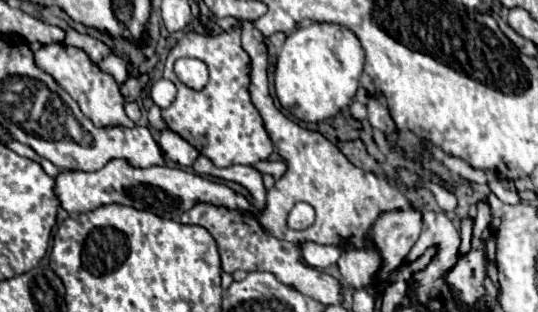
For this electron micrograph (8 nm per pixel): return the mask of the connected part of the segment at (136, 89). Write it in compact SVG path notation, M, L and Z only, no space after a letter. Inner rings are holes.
M146 73L128 75L128 79L120 85L120 91L124 95L124 101L136 101L146 83L148 83L148 75Z

